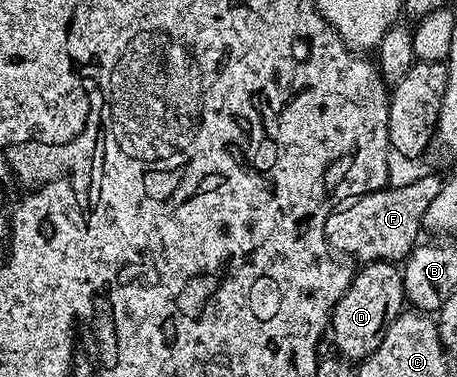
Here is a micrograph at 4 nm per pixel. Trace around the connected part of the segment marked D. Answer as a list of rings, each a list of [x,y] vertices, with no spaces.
[[[370,262],[353,273],[342,300],[332,313],[330,334],[336,337],[335,353],[345,360],[369,358],[386,337],[386,328],[405,309],[404,276],[399,265],[390,262]]]

